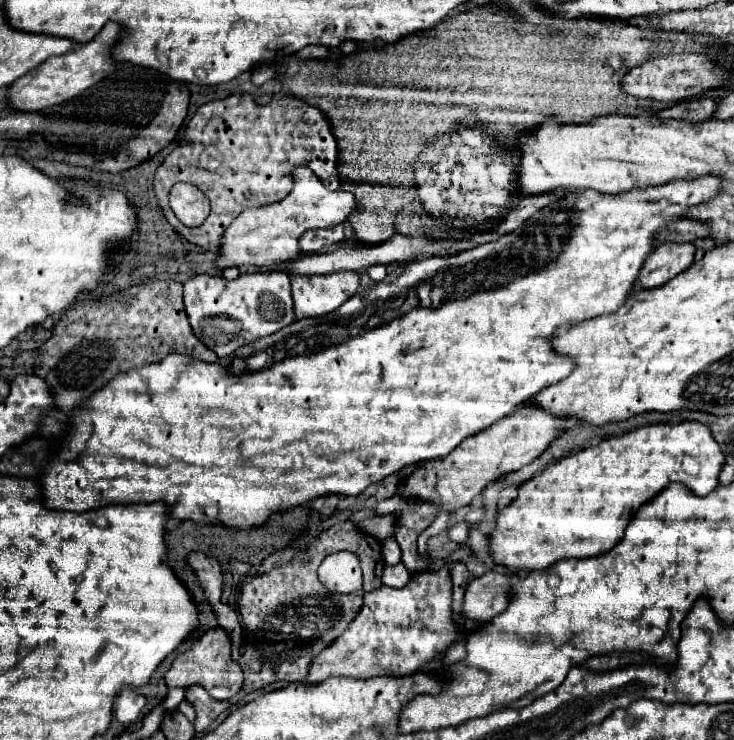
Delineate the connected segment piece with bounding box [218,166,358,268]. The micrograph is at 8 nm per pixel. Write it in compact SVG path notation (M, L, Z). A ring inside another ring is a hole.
M298 166L298 170L294 170L294 178L292 178L292 192L284 200L270 204L270 206L244 210L230 224L230 228L226 230L226 234L222 238L218 268L226 268L226 266L270 268L272 264L292 260L292 254L294 256L300 254L298 238L306 230L334 228L336 224L346 222L348 216L354 214L354 210L358 210L354 194L342 192L342 190L336 190L336 192L326 190L322 186L322 182L318 180L318 176L314 172L310 172L310 168ZM304 188L318 188L318 192L304 190Z

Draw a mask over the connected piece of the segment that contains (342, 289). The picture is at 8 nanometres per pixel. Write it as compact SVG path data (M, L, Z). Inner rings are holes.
M334 272L326 276L294 276L294 312L296 318L316 318L334 312L360 286L358 272Z

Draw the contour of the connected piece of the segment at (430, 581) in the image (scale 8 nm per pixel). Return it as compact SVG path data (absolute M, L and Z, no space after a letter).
M440 568L440 570L424 570L424 572L414 572L410 582L404 586L404 588L390 588L390 586L380 586L372 592L366 592L364 594L364 604L360 608L360 614L354 618L354 622L350 622L348 630L344 630L330 646L326 646L312 662L312 668L310 668L310 674L306 678L308 684L318 684L330 676L354 676L354 678L374 678L374 676L402 676L402 674L414 674L420 666L424 666L426 662L434 660L440 652L448 650L460 636L460 630L458 630L458 624L454 622L452 618L452 580L450 580L450 574L448 574L448 568Z

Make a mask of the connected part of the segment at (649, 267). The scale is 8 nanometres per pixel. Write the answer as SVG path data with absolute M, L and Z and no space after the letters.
M662 242L642 266L638 282L644 288L662 286L668 280L672 280L676 274L684 272L694 262L694 254L696 254L696 246L690 242L686 244Z

